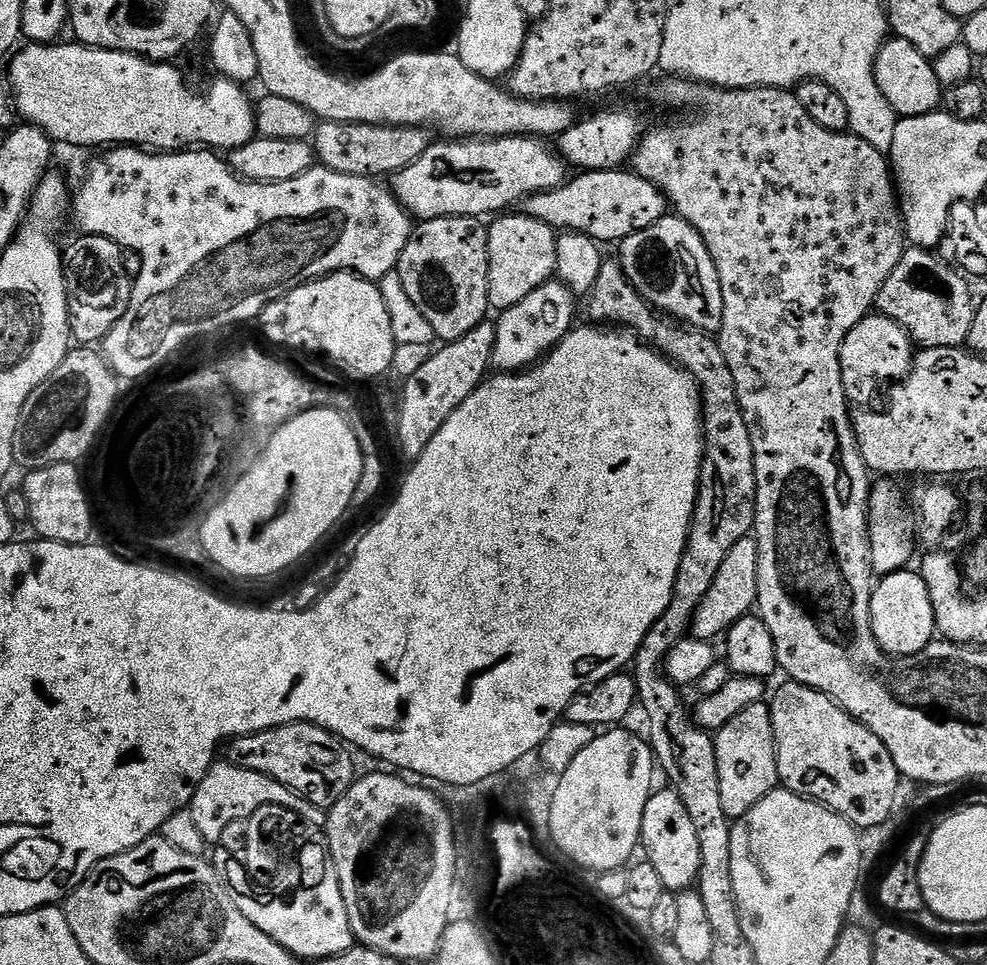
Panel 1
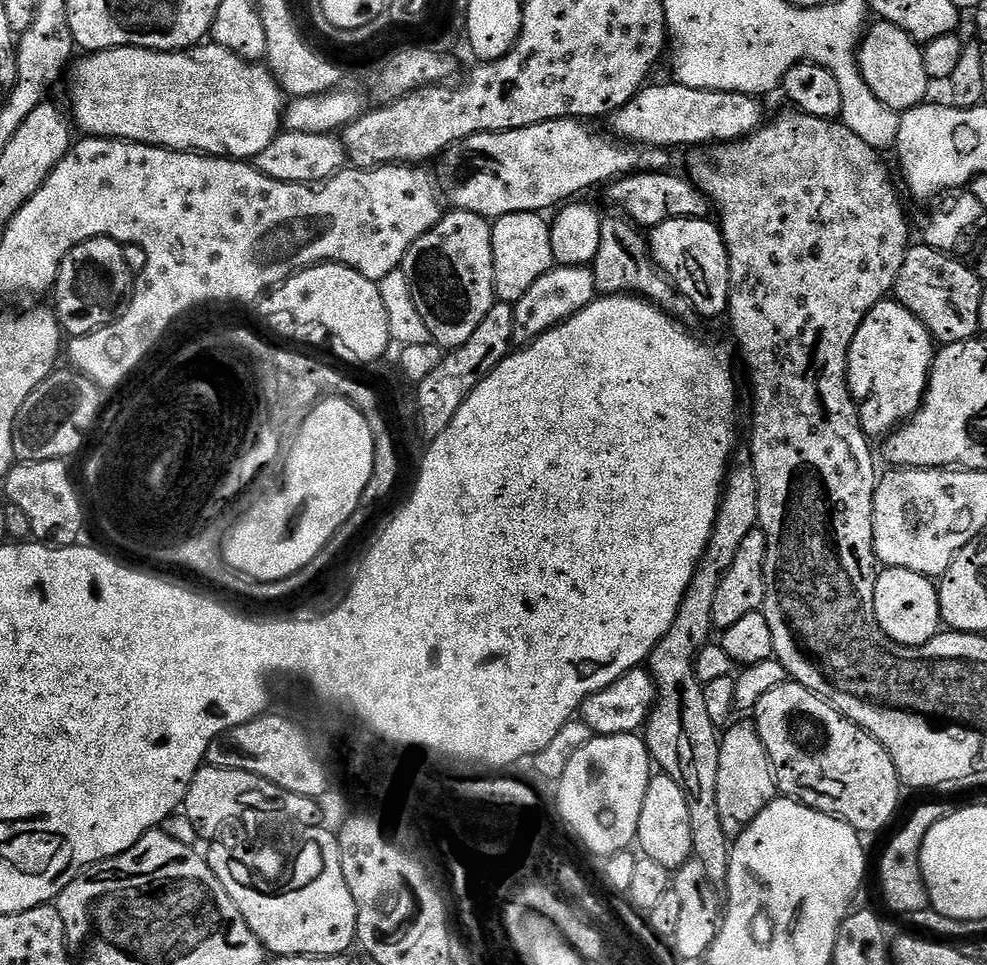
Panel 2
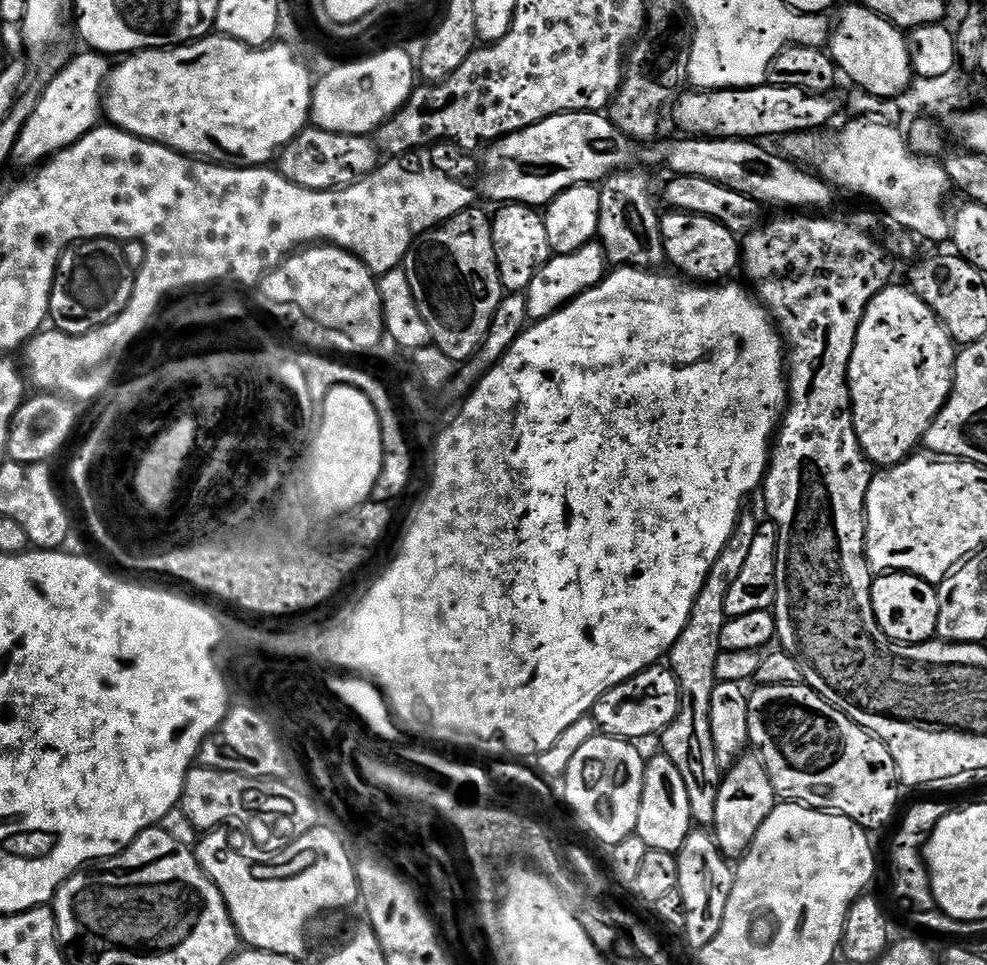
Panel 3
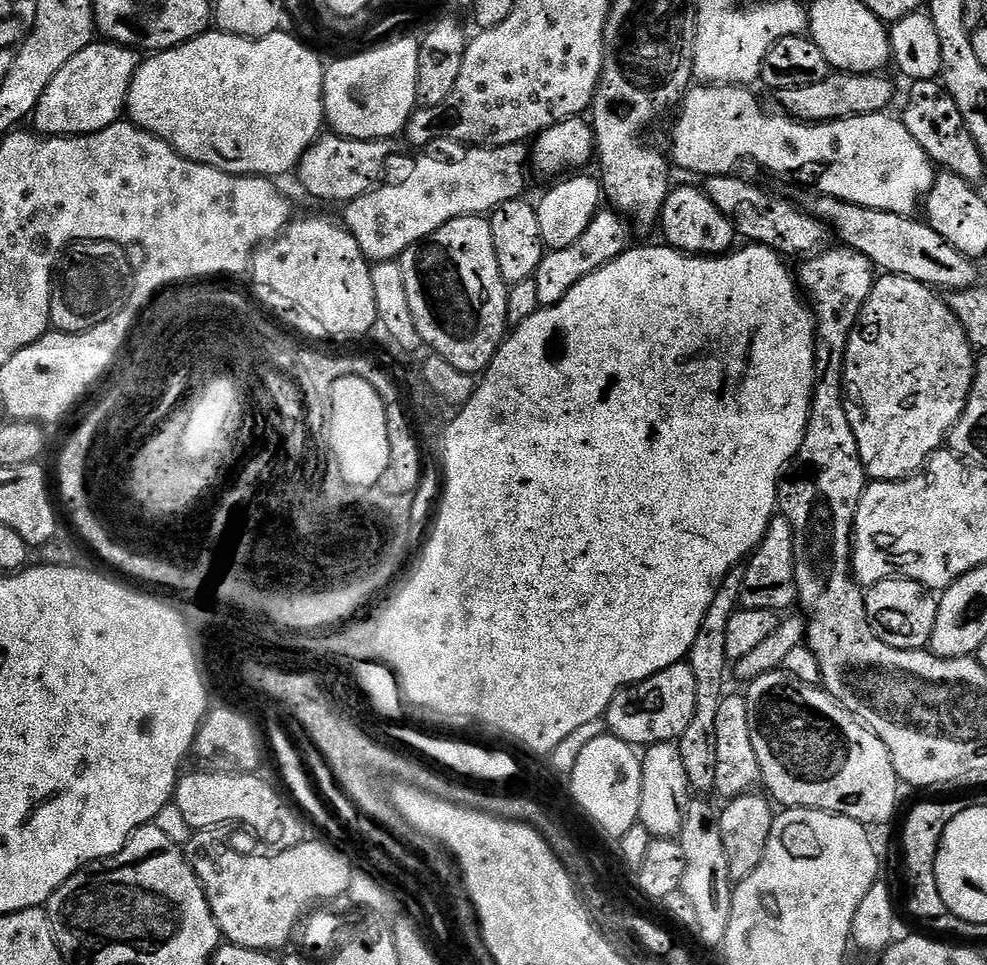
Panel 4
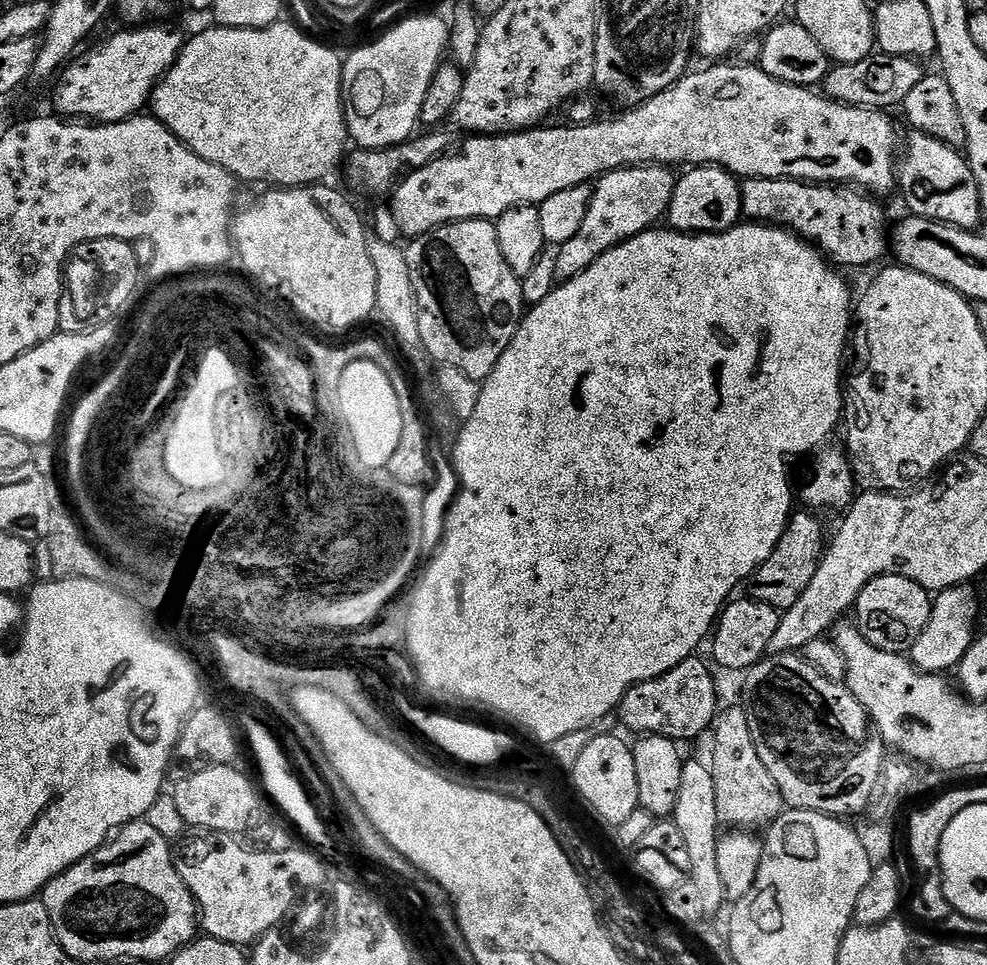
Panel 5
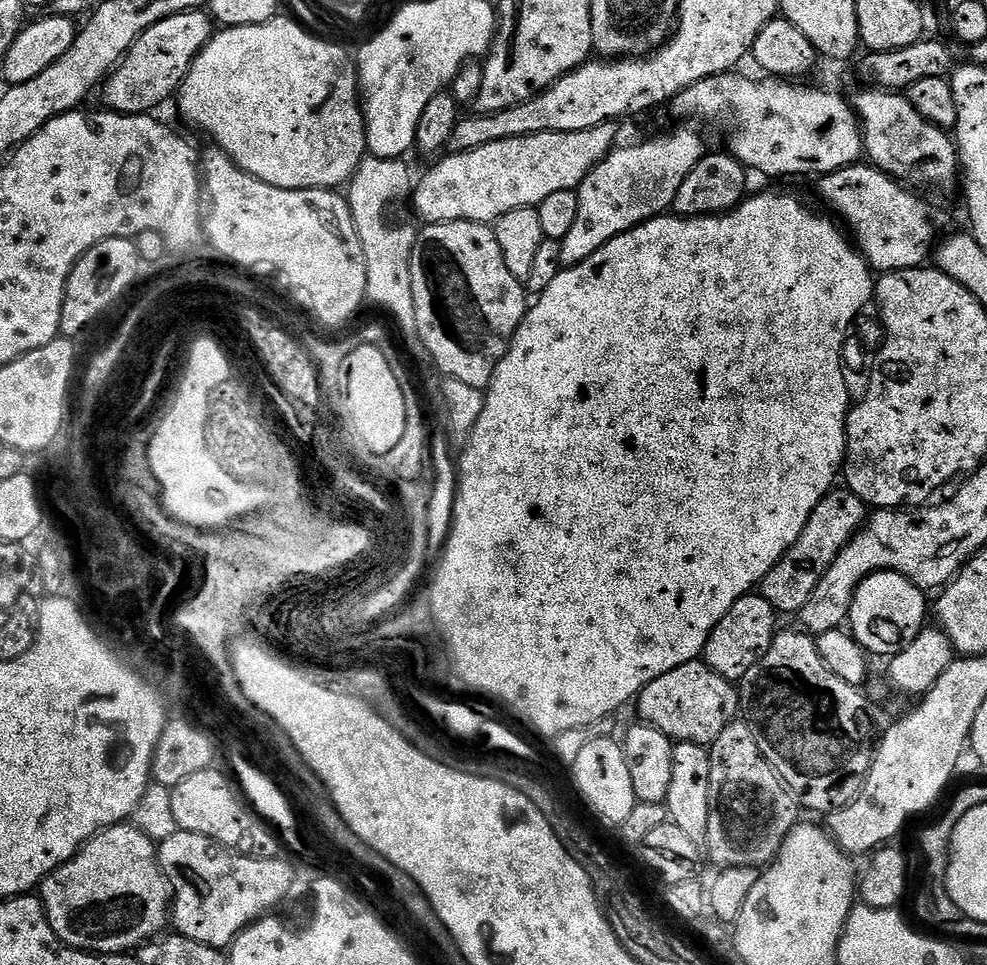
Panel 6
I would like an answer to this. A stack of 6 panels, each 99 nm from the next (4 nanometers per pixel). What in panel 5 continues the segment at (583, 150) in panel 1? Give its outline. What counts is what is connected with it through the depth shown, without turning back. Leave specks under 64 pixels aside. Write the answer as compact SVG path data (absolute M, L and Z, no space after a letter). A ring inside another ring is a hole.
M873 54L867 56L862 62L849 64L836 64L829 71L822 85L822 92L832 100L850 107L893 110L899 109L904 100L922 82L926 75L919 59L910 56L885 56Z

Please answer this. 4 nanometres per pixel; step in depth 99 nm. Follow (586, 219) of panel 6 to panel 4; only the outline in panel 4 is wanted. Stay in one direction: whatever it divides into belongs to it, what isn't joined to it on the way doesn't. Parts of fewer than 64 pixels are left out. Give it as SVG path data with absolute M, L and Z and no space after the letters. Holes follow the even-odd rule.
M615 210L604 211L597 211L590 226L586 226L586 234L582 234L578 242L573 242L571 246L566 246L562 250L545 251L534 277L542 306L562 302L562 298L566 298L566 294L570 294L570 290L578 286L582 278L586 278L594 270L598 270L604 264L609 264L611 260L628 251L630 247L628 239L631 238L633 232L629 221Z

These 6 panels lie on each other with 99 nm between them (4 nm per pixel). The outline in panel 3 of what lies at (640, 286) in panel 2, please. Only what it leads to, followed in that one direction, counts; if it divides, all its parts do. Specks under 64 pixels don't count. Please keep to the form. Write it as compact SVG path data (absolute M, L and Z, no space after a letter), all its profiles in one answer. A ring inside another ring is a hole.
M644 170L615 172L599 185L598 242L604 248L609 265L649 270L665 267L664 239L660 229L662 212L656 209L647 175L649 173Z

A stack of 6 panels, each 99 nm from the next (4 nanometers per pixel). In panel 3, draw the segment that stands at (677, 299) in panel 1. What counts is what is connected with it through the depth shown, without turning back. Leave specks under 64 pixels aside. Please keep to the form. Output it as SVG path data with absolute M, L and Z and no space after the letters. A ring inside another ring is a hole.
M669 211L661 219L660 229L664 239L664 254L669 265L673 264L679 275L705 286L724 282L732 271L742 264L742 244L722 222L689 212Z

